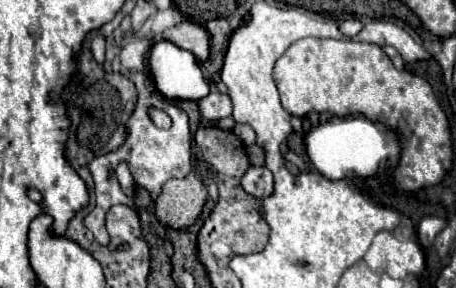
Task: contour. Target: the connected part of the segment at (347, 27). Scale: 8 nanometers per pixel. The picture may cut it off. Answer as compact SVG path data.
M347 18L347 20L343 20L343 22L339 24L339 30L341 30L347 38L353 38L353 36L361 30L361 26L357 24L355 18Z

